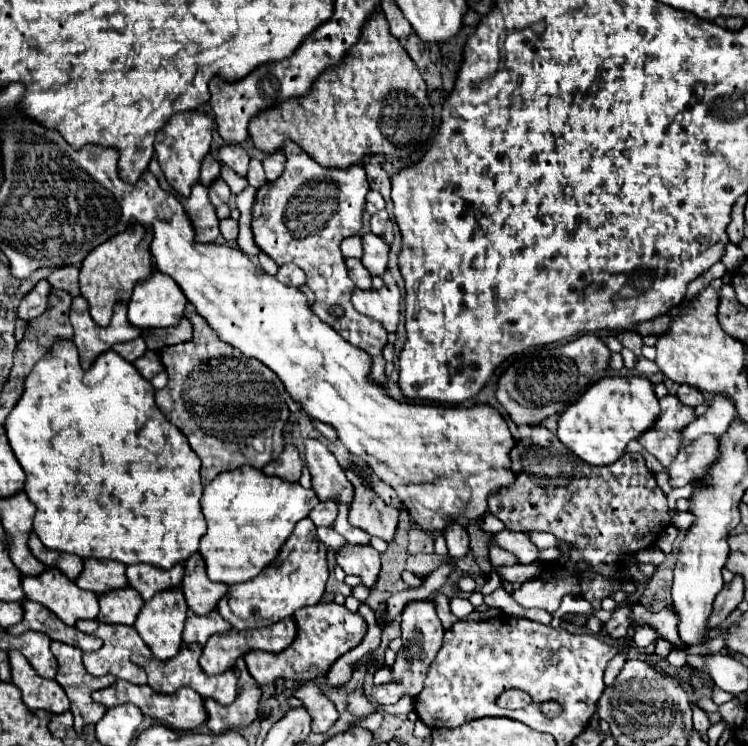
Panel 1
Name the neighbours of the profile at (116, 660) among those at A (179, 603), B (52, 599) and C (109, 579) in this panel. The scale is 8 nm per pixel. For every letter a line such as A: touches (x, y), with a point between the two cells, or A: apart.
A: touches (142, 639)
B: touches (86, 619)
C: apart

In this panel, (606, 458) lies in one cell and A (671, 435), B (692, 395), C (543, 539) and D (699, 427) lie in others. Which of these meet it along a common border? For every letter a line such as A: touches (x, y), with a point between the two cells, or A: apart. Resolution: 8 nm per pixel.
A: touches (653, 421)
B: apart
C: apart
D: apart

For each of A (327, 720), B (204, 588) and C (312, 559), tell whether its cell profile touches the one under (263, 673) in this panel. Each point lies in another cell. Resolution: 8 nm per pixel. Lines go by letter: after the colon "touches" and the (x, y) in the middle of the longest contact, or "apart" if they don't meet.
A: touches (304, 681)
B: apart
C: touches (306, 606)

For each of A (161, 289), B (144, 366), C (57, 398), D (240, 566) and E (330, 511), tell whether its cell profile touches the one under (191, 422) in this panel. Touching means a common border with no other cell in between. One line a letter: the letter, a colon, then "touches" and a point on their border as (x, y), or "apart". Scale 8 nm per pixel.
A: touches (184, 309)
B: touches (160, 360)
C: touches (182, 433)
D: touches (234, 468)
E: apart

